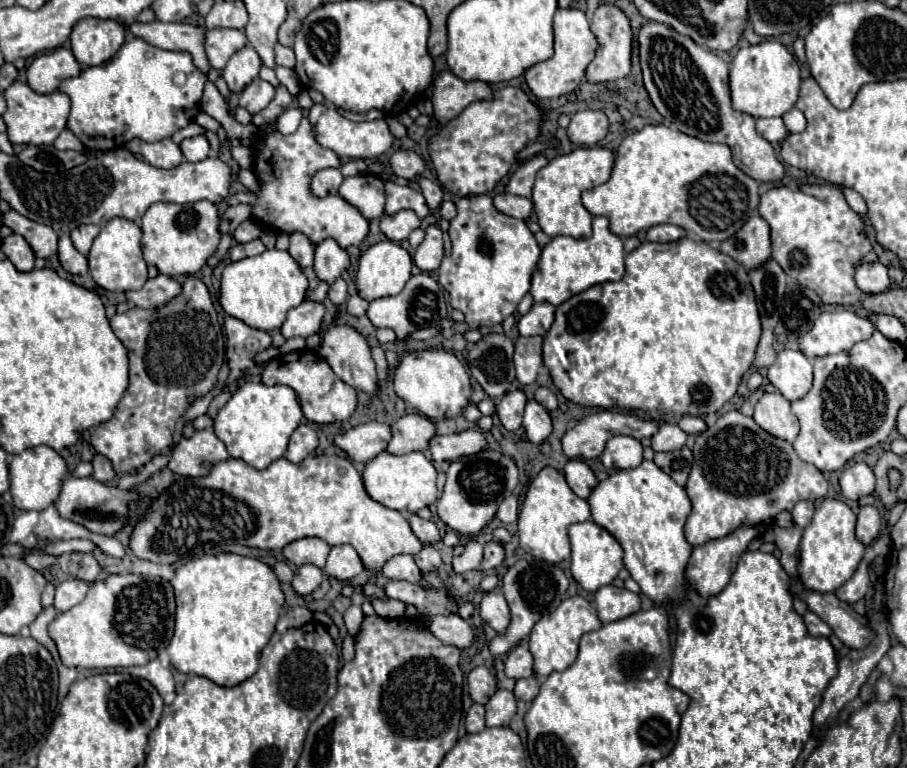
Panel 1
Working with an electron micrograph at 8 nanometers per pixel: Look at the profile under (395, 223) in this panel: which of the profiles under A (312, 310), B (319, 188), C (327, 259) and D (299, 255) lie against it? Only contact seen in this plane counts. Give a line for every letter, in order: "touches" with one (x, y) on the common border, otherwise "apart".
A: apart
B: apart
C: apart
D: apart

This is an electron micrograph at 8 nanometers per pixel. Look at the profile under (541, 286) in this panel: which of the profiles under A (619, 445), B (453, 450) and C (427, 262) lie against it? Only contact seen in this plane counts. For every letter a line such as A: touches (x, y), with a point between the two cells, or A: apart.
A: apart
B: apart
C: apart

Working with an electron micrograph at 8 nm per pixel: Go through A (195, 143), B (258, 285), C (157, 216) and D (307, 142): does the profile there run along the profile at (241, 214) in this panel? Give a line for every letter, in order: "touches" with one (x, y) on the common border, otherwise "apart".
A: apart
B: apart
C: touches (219, 226)
D: touches (248, 204)

